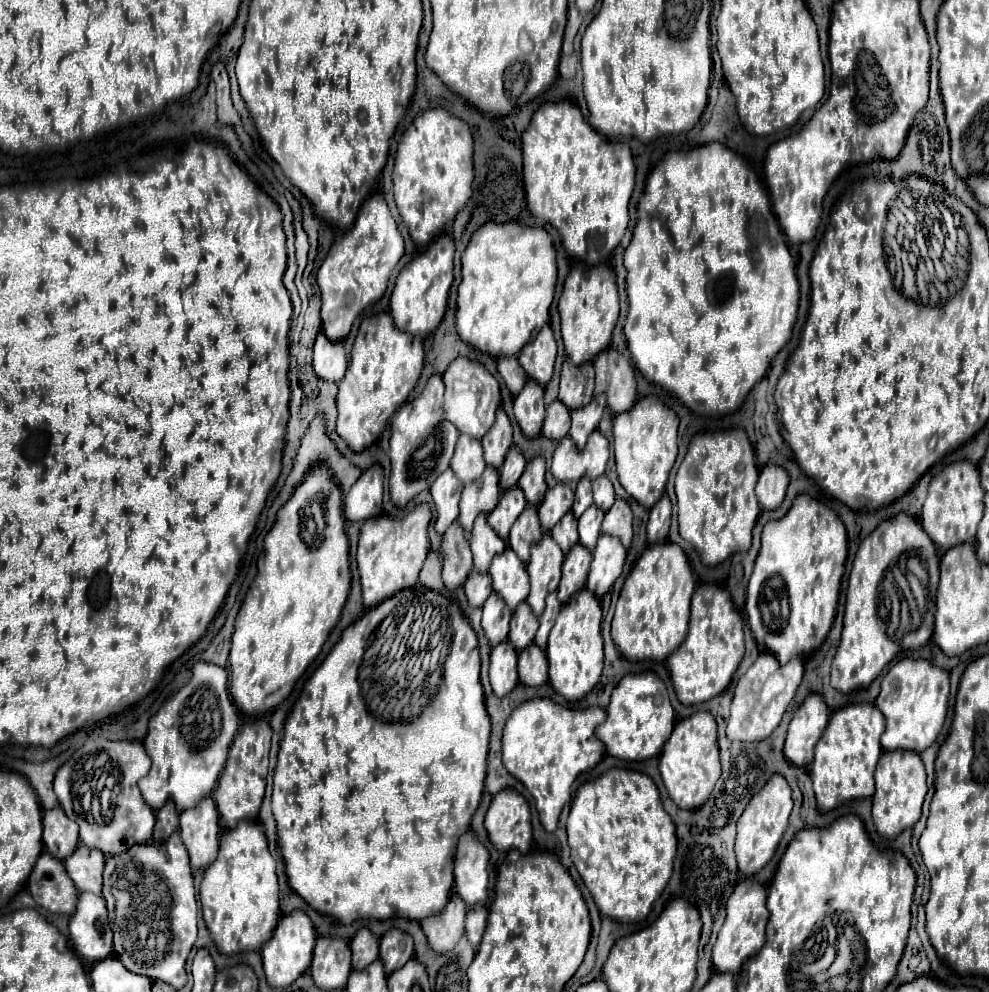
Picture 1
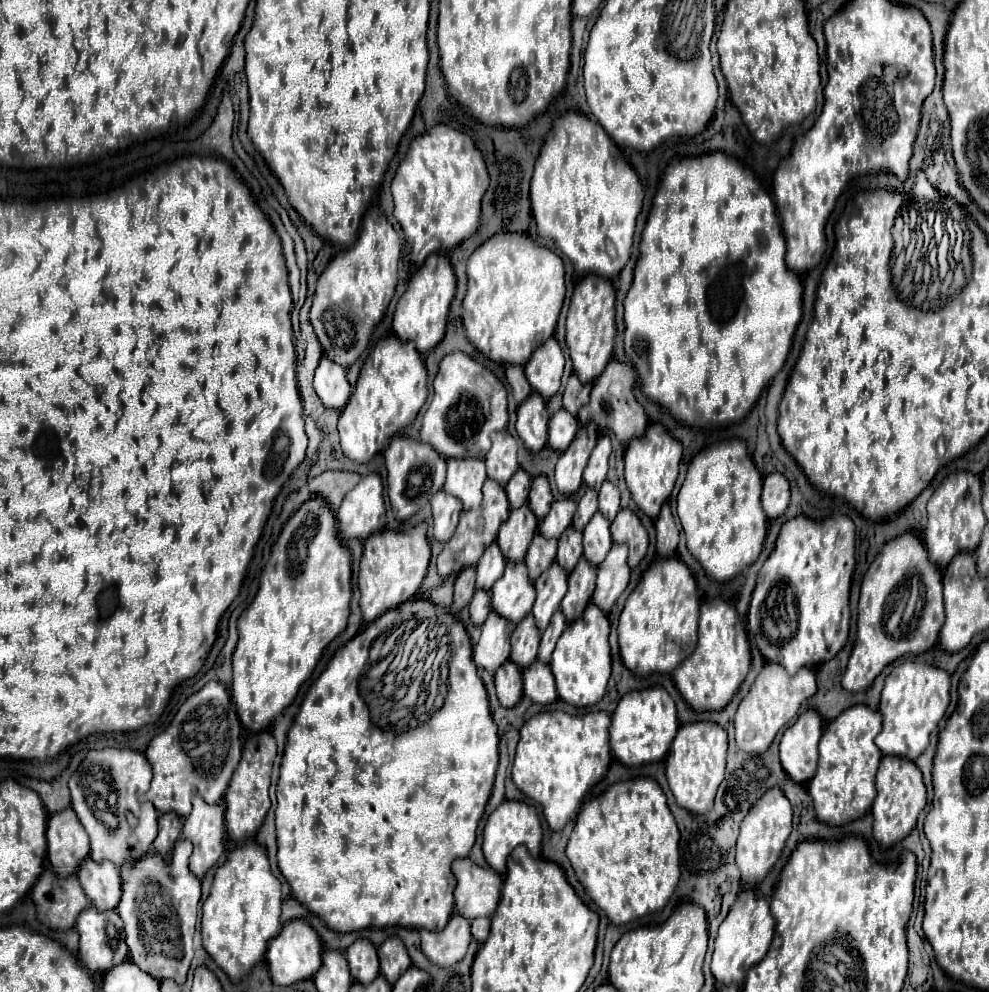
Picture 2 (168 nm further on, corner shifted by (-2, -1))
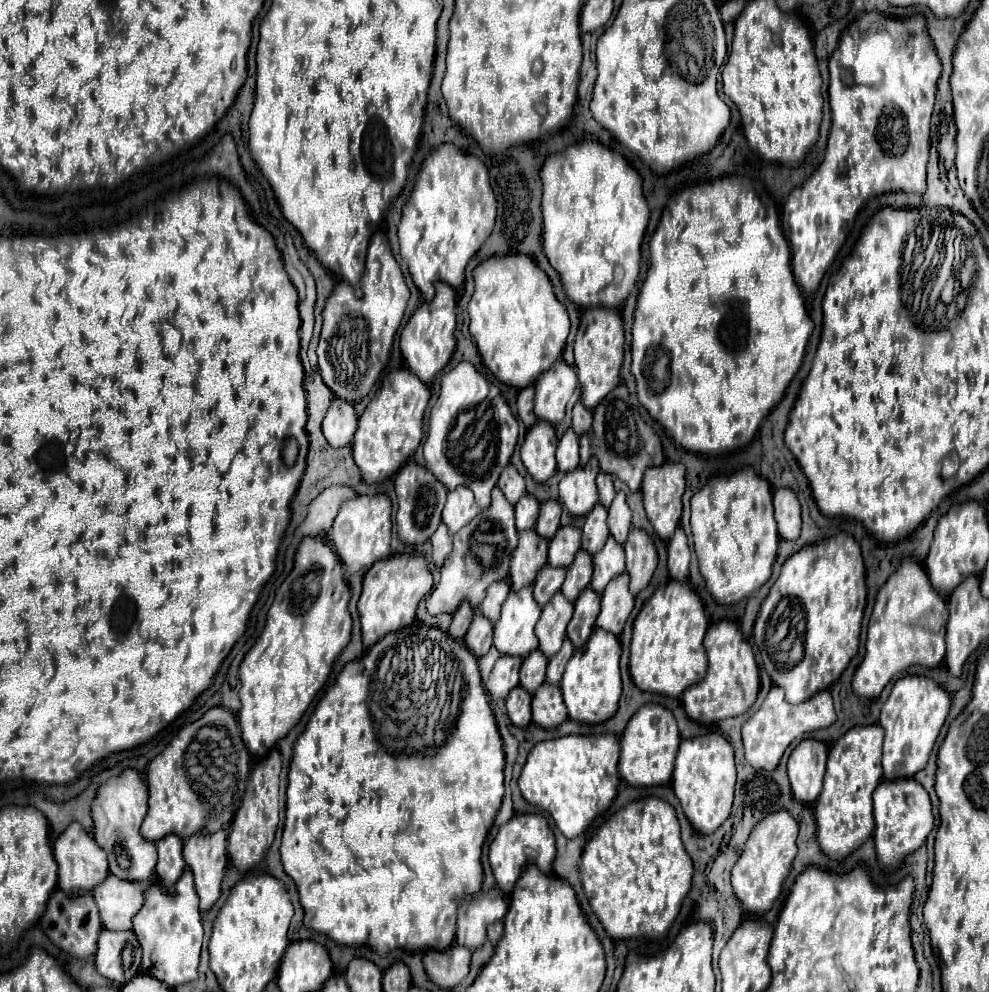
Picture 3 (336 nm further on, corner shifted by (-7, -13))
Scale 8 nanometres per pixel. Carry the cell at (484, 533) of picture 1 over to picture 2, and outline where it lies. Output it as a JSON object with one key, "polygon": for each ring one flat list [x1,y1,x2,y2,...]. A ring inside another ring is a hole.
{"polygon":[[494,541,490,547,486,547,486,551,482,553,482,557,476,563,476,571,478,571,476,585,484,591,490,591,492,583,502,577,504,563,506,563,506,559,504,559,498,543]]}

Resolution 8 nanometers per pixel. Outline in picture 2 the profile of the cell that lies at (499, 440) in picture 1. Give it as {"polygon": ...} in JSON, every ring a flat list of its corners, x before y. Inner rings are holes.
{"polygon":[[504,429,498,435,494,435,492,447,486,453,488,477,494,479,494,481,498,481,502,487,510,481,512,473,518,469,516,451,518,451,516,439]]}

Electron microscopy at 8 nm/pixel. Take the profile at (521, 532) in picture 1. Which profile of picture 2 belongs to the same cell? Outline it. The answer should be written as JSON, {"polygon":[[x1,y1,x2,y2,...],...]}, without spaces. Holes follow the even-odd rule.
{"polygon":[[534,535,534,539,530,541,530,551,526,553,524,559,530,579,534,581,554,559,556,559,556,541,546,539,542,535]]}

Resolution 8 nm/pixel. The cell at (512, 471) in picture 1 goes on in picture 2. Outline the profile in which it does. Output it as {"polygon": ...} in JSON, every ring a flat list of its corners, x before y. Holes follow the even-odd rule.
{"polygon":[[518,467,518,471,514,473,514,479,510,479,510,483,506,485,510,507,512,509,520,507,528,499,528,491,530,491,530,475,522,467]]}

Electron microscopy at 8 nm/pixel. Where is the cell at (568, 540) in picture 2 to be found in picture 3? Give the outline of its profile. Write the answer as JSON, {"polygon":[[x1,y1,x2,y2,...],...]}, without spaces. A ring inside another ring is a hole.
{"polygon":[[579,551,575,555,573,565,567,569,567,579,565,579,563,587,561,587,561,593,571,603,575,603,579,593,589,585,591,575,593,575,593,559,591,559,591,555,587,551]]}

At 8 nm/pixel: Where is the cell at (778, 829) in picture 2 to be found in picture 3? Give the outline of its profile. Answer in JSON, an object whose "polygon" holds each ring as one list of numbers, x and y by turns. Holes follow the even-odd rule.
{"polygon":[[777,811,777,813,767,815,767,819,759,821,755,831,747,839,743,853,731,871,733,891,735,891,737,899,741,901,741,907,747,913,763,915,773,907,773,903,779,897,781,887,793,867,793,859,797,853,797,845,795,845,797,831,799,831,799,827,797,827,795,819,787,811]]}

